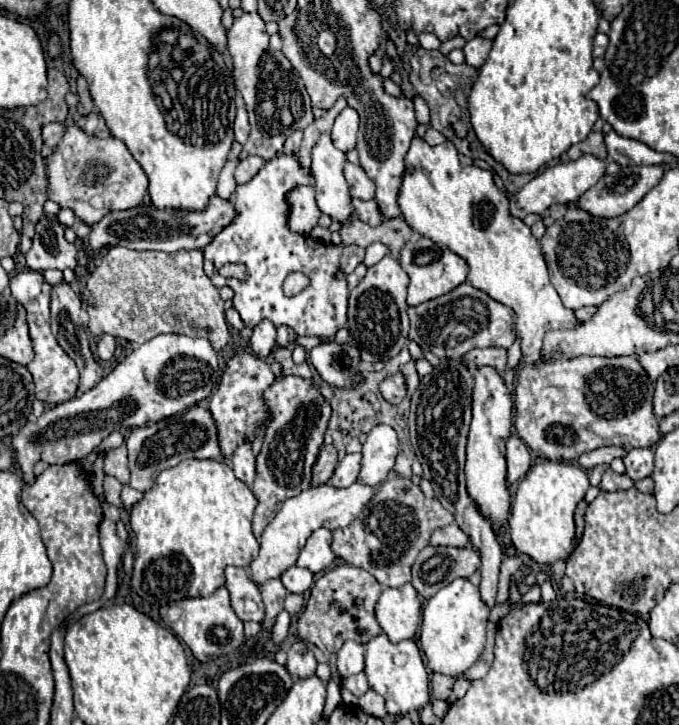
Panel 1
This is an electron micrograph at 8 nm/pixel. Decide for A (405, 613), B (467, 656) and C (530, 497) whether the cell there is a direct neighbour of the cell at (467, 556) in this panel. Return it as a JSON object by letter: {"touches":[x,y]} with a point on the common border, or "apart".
{"A":{"touches":[416,591]},"B":{"touches":[445,586]},"C":"apart"}

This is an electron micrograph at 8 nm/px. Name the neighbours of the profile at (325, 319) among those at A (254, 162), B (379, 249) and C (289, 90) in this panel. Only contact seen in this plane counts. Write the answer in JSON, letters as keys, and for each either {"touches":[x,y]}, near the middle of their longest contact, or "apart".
{"A":{"touches":[253,176]},"B":{"touches":[364,255]},"C":{"touches":[274,157]}}

